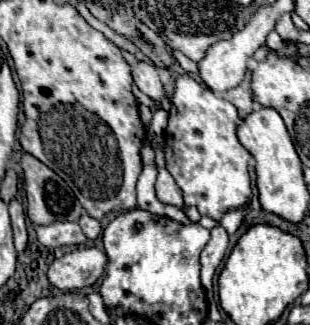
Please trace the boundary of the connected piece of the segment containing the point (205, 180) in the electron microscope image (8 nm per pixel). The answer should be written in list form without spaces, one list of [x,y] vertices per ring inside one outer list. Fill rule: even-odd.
[[[178,76],[164,136],[166,170],[182,188],[184,204],[196,206],[200,214],[216,220],[228,210],[242,208],[252,198],[248,174],[250,152],[238,140],[238,122],[240,116],[234,104],[216,96],[192,76]]]

